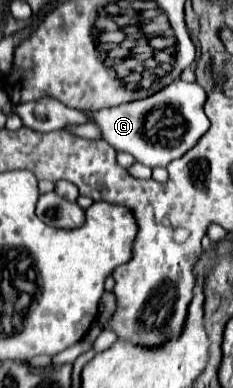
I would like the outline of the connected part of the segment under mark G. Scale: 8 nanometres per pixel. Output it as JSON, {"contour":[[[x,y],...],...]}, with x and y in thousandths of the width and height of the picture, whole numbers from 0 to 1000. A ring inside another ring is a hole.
{"contour":[[[755,206],[704,232],[635,253],[541,263],[541,268],[481,273],[481,278],[352,284],[352,289],[378,299],[386,314],[403,314],[429,330],[438,361],[464,366],[498,392],[549,392],[601,423],[670,433],[670,428],[721,428],[738,412],[798,397],[867,356],[867,345],[901,330],[901,309],[876,294],[876,263],[884,263],[884,237],[858,216]],[[687,268],[712,268],[712,304],[695,325],[670,330],[670,345],[627,345],[618,335],[627,304]]]}

